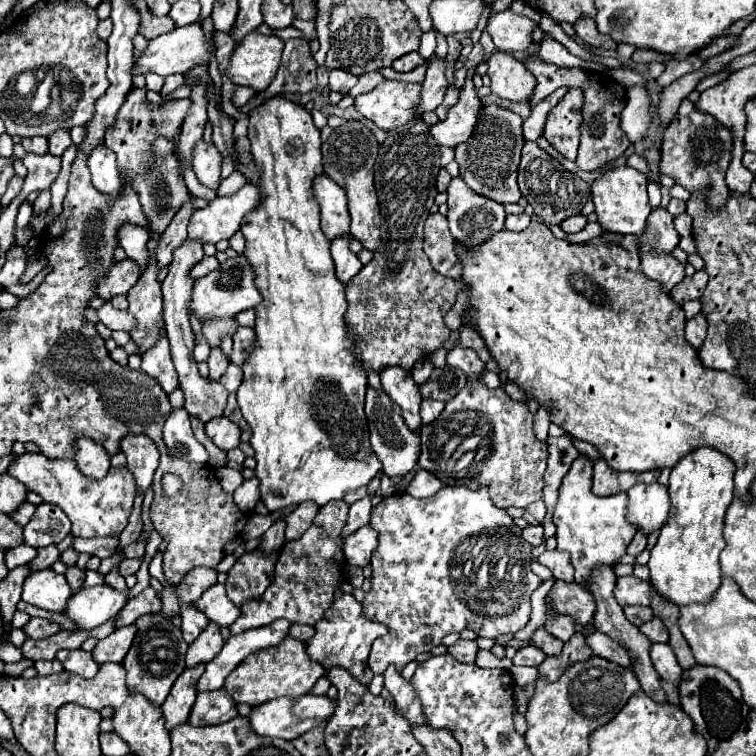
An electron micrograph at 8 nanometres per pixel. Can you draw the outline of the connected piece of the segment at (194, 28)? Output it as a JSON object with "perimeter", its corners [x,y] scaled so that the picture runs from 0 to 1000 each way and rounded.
{"perimeter":[[[253,30],[245,36],[234,36],[226,44],[218,44],[208,52],[200,52],[194,57],[194,62],[189,65],[189,70],[184,75],[179,75],[176,89],[173,89],[173,99],[194,99],[194,97],[208,97],[213,102],[229,99],[229,97],[245,97],[247,91],[253,91],[261,83],[276,83],[276,70],[279,62],[284,62],[282,52],[271,54],[269,49],[269,38],[263,30]]]}

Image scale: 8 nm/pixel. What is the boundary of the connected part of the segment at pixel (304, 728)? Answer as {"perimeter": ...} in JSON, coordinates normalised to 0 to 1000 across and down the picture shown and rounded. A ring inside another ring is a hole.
{"perimeter":[[[406,919],[406,922],[396,922],[396,927],[380,927],[377,922],[369,927],[353,927],[353,933],[340,933],[332,935],[329,943],[329,956],[335,962],[337,970],[343,972],[353,972],[353,975],[369,975],[369,978],[390,978],[401,970],[406,970],[409,964],[425,959],[433,948],[440,946],[446,927],[433,925],[430,919],[417,922],[417,919]]]}

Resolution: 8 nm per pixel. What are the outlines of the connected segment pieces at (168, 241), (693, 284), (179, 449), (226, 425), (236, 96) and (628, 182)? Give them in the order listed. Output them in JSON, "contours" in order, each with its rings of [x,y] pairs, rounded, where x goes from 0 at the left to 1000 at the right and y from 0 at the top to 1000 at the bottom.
{"contours":[[[[247,266],[247,269],[239,274],[239,282],[231,287],[231,292],[226,292],[226,298],[224,298],[224,300],[218,303],[218,308],[213,311],[213,316],[210,316],[210,329],[205,329],[205,343],[208,343],[208,351],[210,351],[213,356],[216,356],[216,353],[224,353],[231,327],[237,327],[237,321],[242,321],[242,319],[247,316],[247,295],[250,295],[253,282],[255,282],[253,266]]],[[[922,358],[917,366],[906,366],[898,377],[890,380],[888,396],[893,401],[903,401],[903,398],[911,398],[911,396],[925,396],[930,390],[930,382],[933,382],[935,372],[938,372],[935,361]]],[[[245,541],[226,544],[216,565],[216,581],[229,604],[237,604],[242,610],[258,610],[258,612],[274,612],[276,607],[274,594],[258,581],[253,570],[253,557]]],[[[284,552],[271,562],[274,578],[295,597],[306,597],[316,589],[316,578],[319,578],[319,565],[308,557],[303,557],[300,552]]],[[[313,115],[311,123],[306,126],[306,136],[313,139],[313,142],[319,142],[319,139],[324,139],[332,128],[337,128],[337,120],[335,120],[335,118],[329,118],[329,115]]],[[[832,218],[803,224],[792,237],[784,239],[782,263],[787,269],[792,298],[800,306],[821,311],[845,311],[853,306],[861,274],[856,269],[856,234],[848,226]]]]}

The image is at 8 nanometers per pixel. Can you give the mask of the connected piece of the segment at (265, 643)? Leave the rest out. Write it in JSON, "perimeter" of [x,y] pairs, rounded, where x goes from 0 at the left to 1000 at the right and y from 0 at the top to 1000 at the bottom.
{"perimeter":[[[366,819],[353,829],[343,829],[343,832],[332,832],[324,835],[319,840],[306,843],[295,858],[290,861],[290,866],[284,866],[274,882],[271,890],[266,896],[266,901],[261,903],[261,917],[269,914],[284,914],[295,909],[298,896],[332,864],[369,853],[369,848],[374,848],[374,843],[380,843],[385,824],[380,819]]]}

